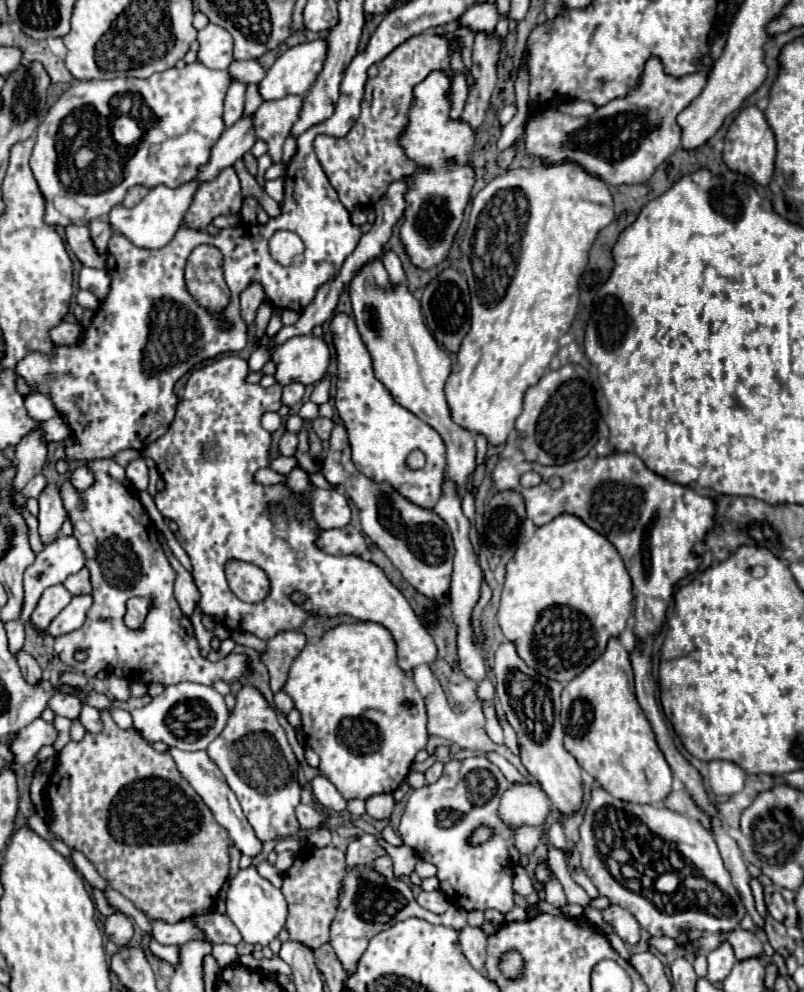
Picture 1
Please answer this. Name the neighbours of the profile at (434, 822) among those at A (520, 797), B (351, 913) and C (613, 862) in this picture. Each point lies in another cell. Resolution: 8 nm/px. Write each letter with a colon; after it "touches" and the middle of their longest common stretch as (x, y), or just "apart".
A: touches (505, 822)
B: touches (460, 907)
C: apart

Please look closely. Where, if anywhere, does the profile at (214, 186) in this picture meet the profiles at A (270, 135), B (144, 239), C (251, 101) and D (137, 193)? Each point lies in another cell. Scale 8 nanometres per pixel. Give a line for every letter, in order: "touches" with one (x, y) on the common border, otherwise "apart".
A: apart
B: touches (190, 204)
C: apart
D: apart

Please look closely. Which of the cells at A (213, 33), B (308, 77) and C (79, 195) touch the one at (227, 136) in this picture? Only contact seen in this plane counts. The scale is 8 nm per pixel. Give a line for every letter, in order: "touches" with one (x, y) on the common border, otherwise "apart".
A: apart
B: apart
C: touches (210, 152)

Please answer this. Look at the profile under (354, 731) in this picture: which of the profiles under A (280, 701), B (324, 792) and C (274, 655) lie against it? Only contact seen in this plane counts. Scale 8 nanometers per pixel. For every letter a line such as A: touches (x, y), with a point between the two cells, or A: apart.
A: touches (290, 697)
B: touches (334, 786)
C: touches (290, 665)

